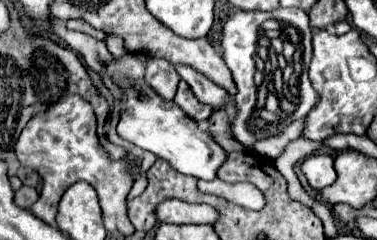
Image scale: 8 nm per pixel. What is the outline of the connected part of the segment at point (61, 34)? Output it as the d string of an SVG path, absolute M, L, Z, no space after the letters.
M53 19L52 22L50 22L50 30L56 34L58 38L64 40L74 52L78 52L78 54L86 60L88 68L92 68L92 70L98 72L98 74L100 74L100 70L104 68L104 64L112 60L110 52L106 50L106 42L104 42L104 40L96 40L96 38L92 38L92 36L88 36L88 34L68 30L68 28L64 26L64 22L59 19Z

